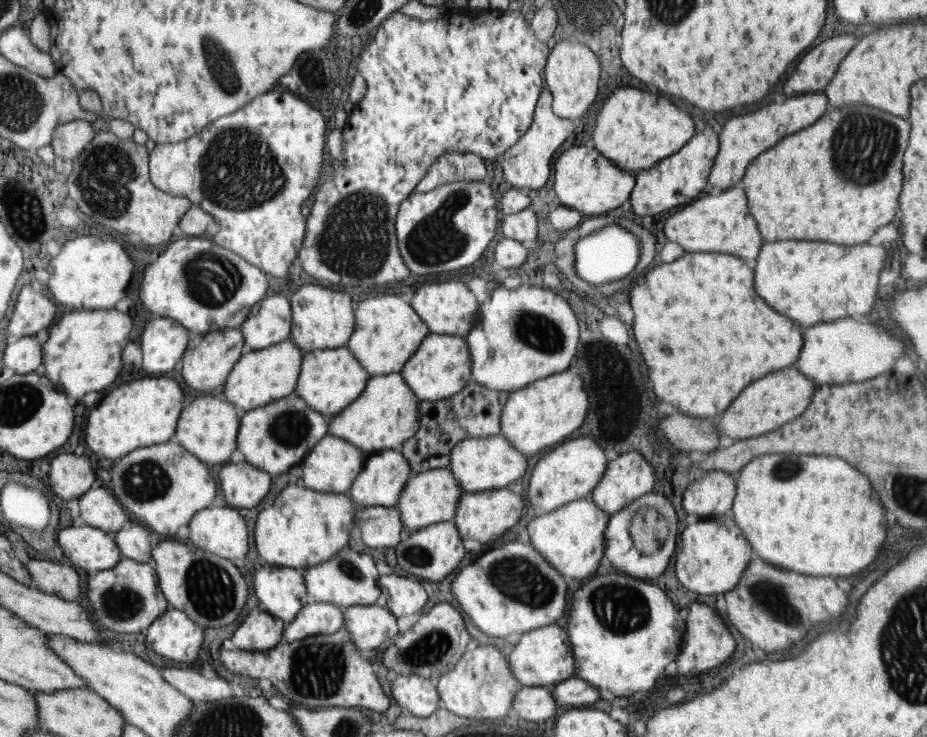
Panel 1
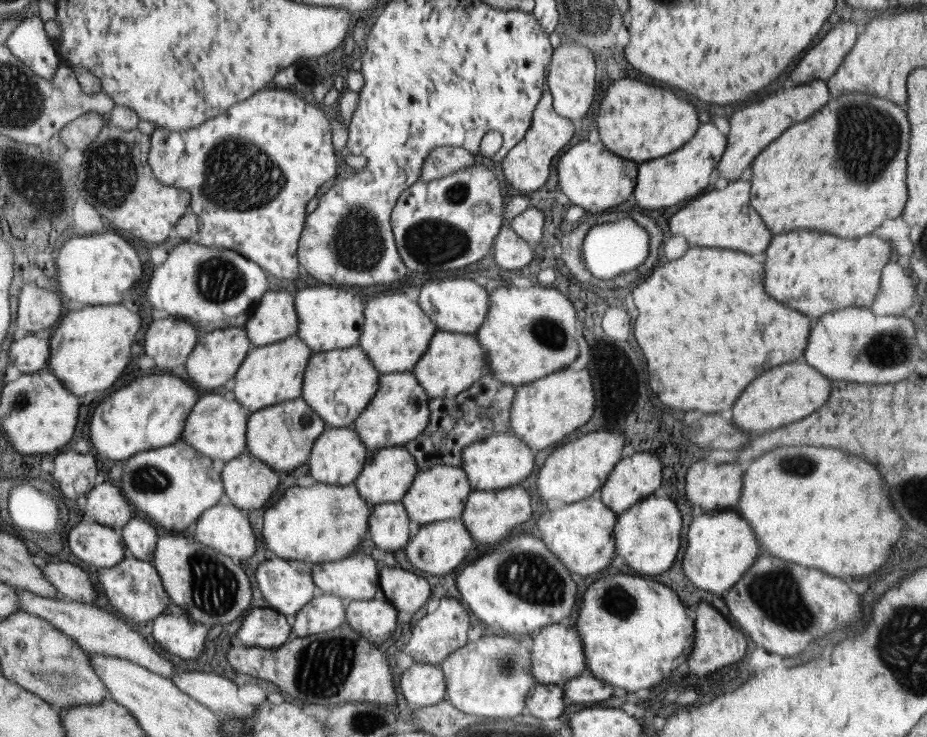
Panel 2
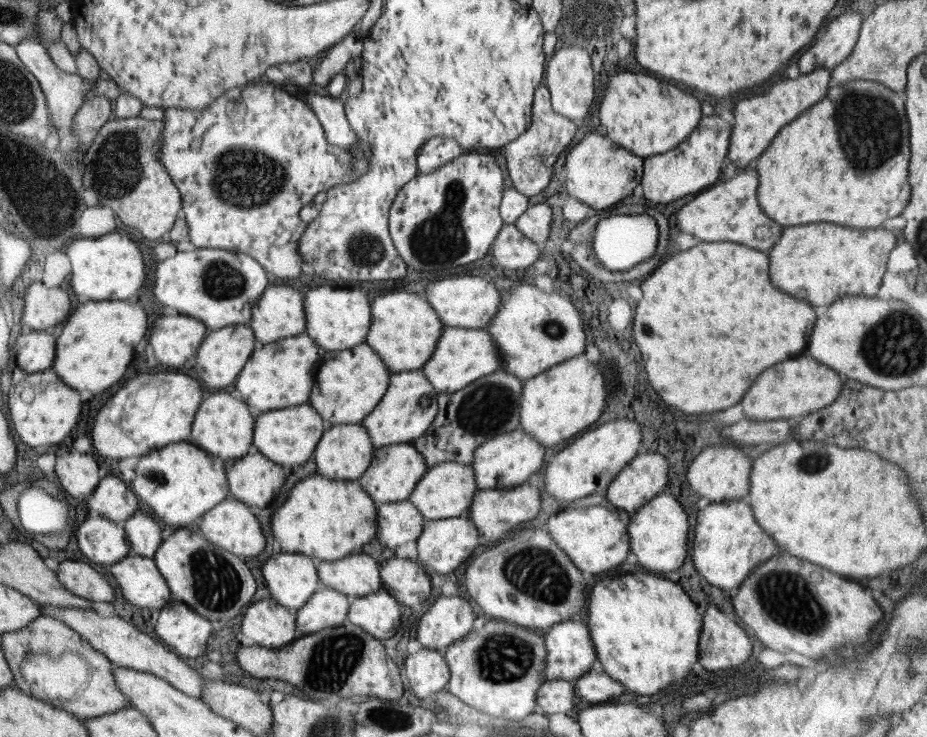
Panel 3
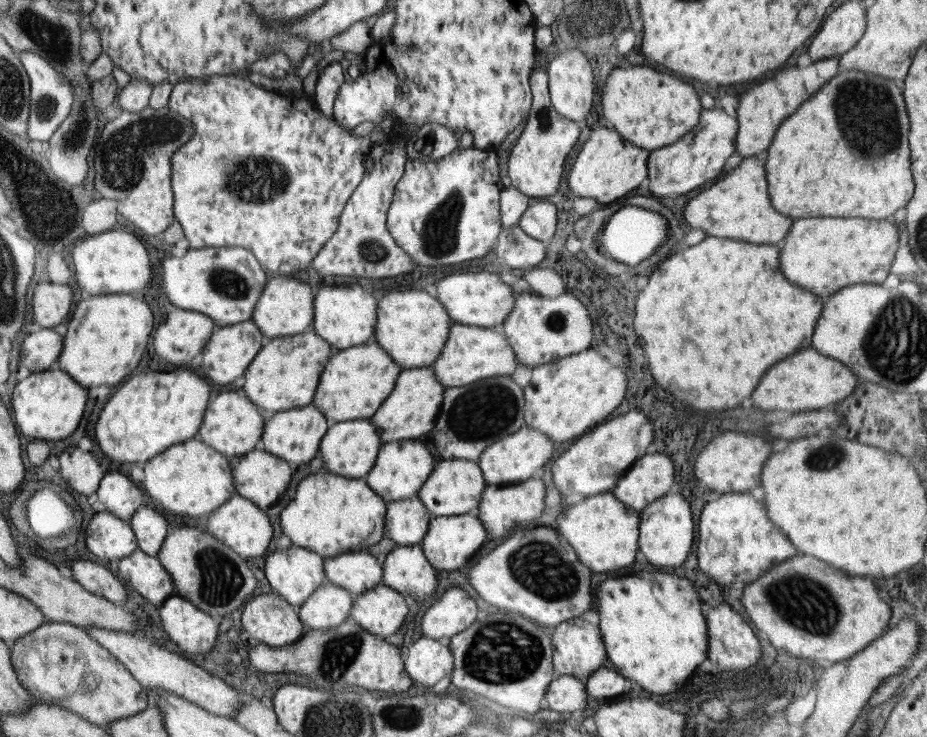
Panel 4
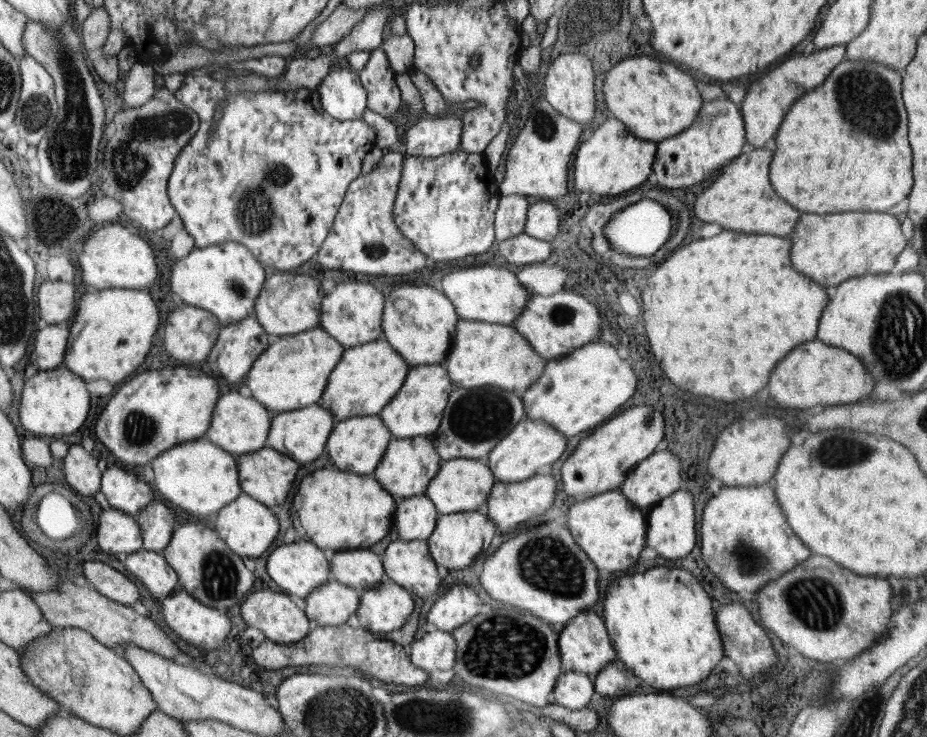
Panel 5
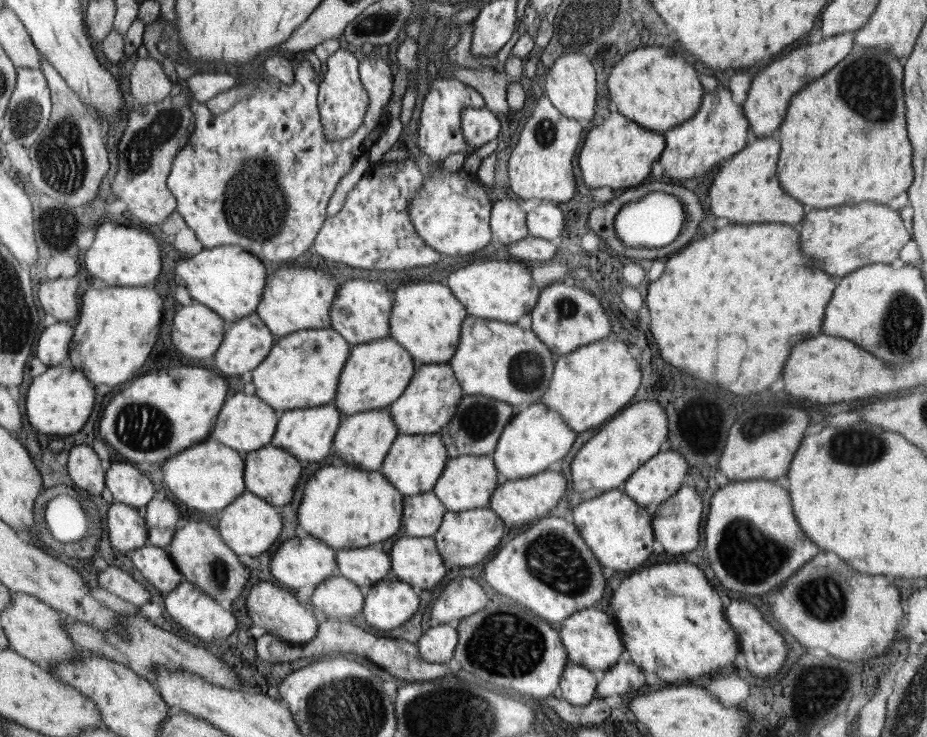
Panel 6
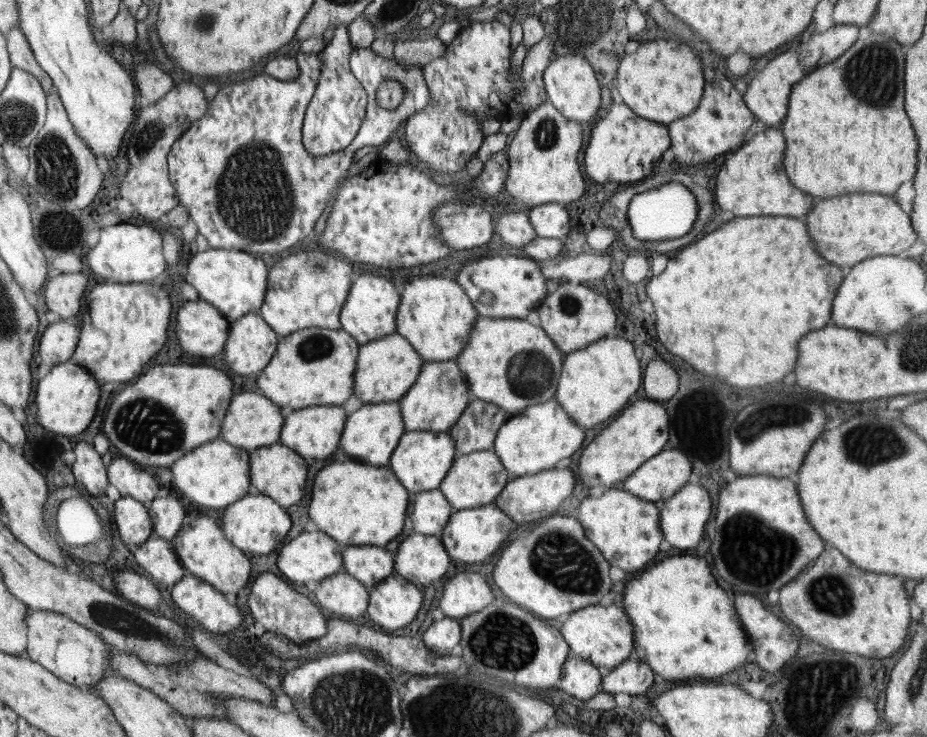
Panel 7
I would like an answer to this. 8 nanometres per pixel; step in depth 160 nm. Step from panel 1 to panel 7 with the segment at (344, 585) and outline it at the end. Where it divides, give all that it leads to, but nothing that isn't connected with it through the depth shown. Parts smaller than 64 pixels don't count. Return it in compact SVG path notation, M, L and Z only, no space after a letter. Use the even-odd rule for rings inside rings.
M350 546L344 550L343 566L369 591L395 570L394 554L378 546Z

